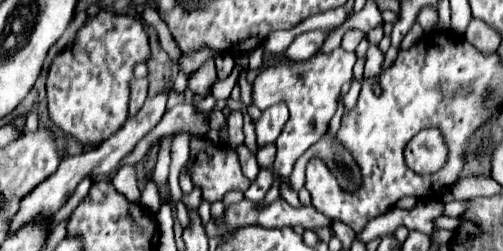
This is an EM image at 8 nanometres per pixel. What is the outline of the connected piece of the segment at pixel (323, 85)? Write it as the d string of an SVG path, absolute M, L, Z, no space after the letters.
M342 48L332 50L330 54L324 54L318 50L312 58L306 62L296 62L296 64L286 64L280 68L268 68L268 72L260 72L258 78L254 80L254 106L260 110L266 110L274 104L284 102L290 110L290 118L284 124L284 132L276 140L276 162L274 162L274 172L280 174L282 178L288 178L296 160L312 146L316 140L320 140L326 130L328 122L338 110L338 96L340 88L344 82L352 78L352 66L356 62L356 54L346 52Z

